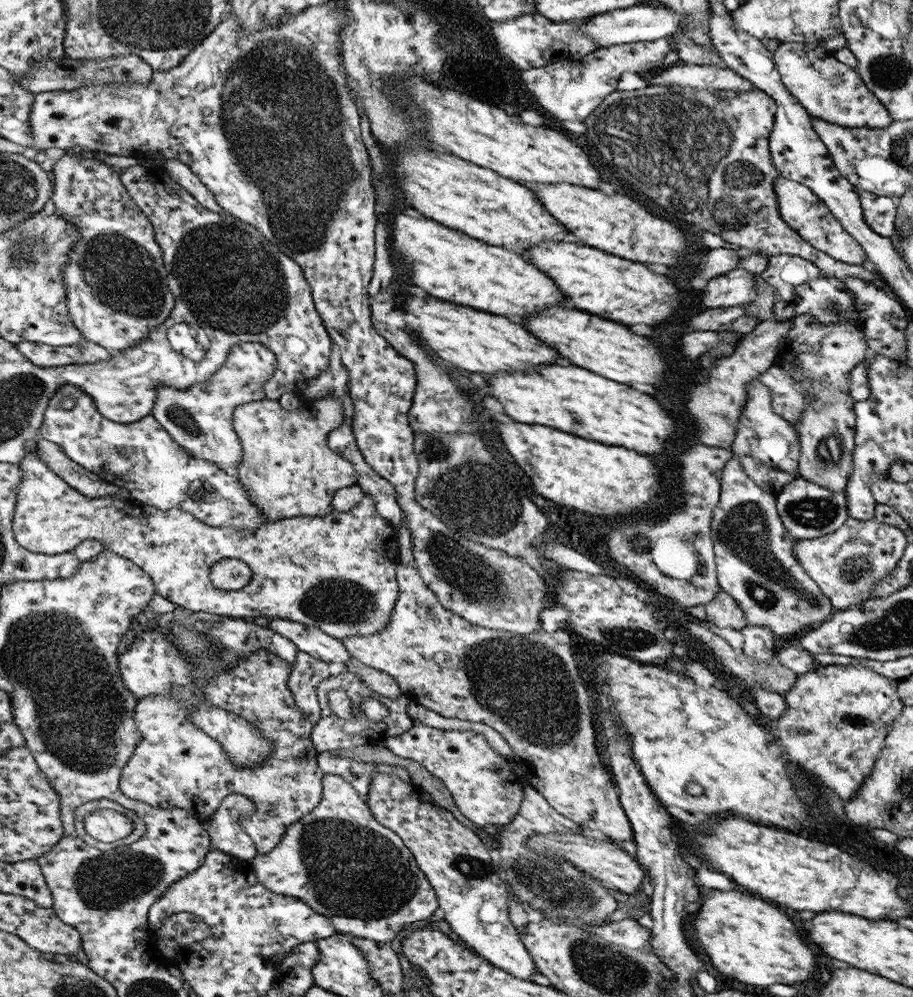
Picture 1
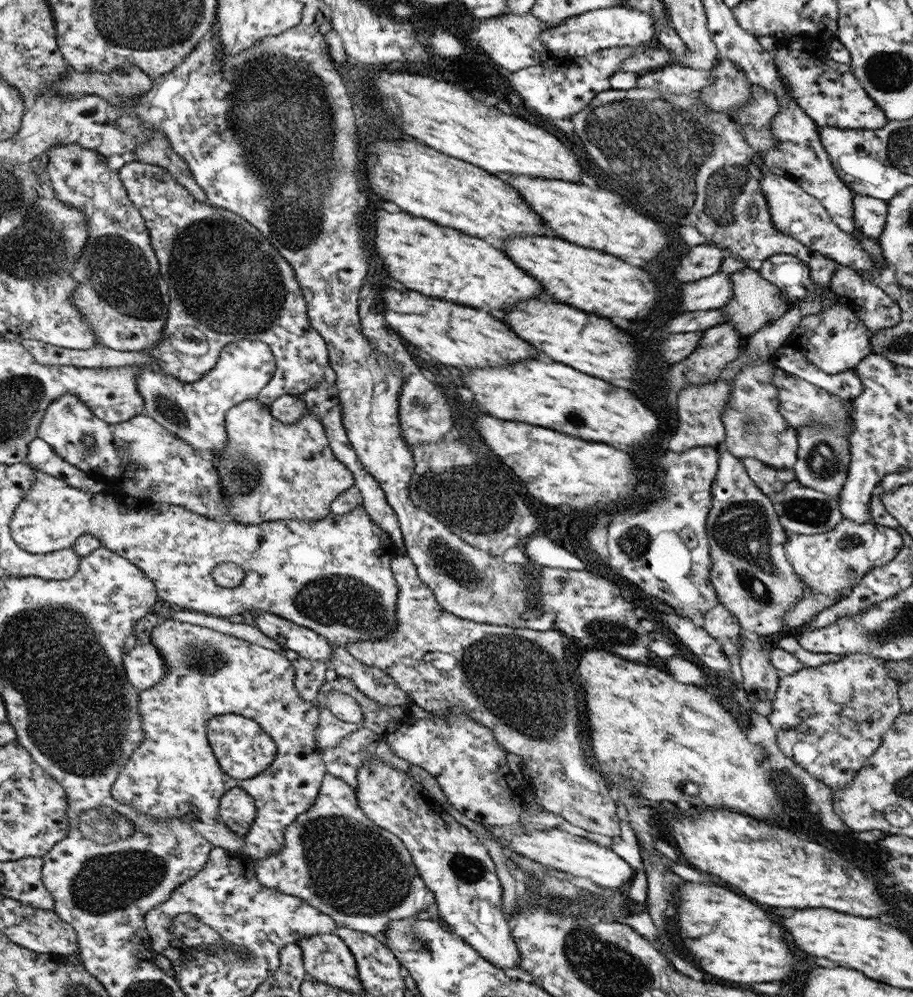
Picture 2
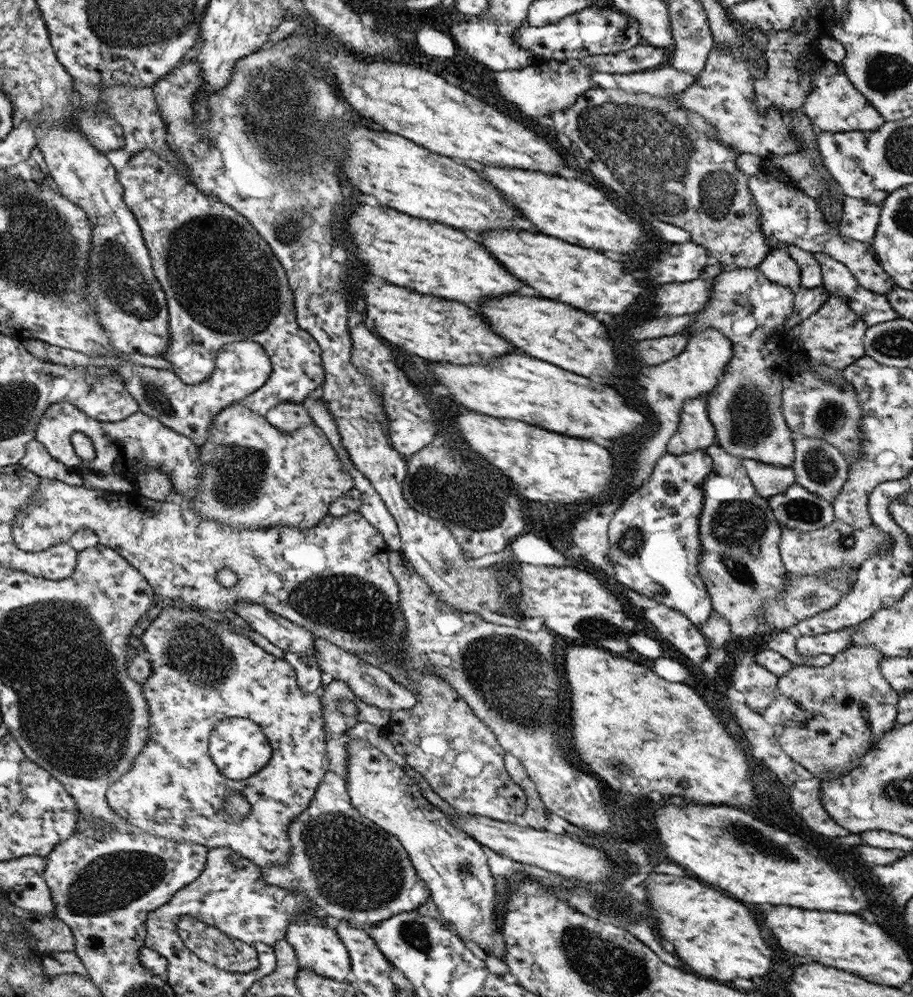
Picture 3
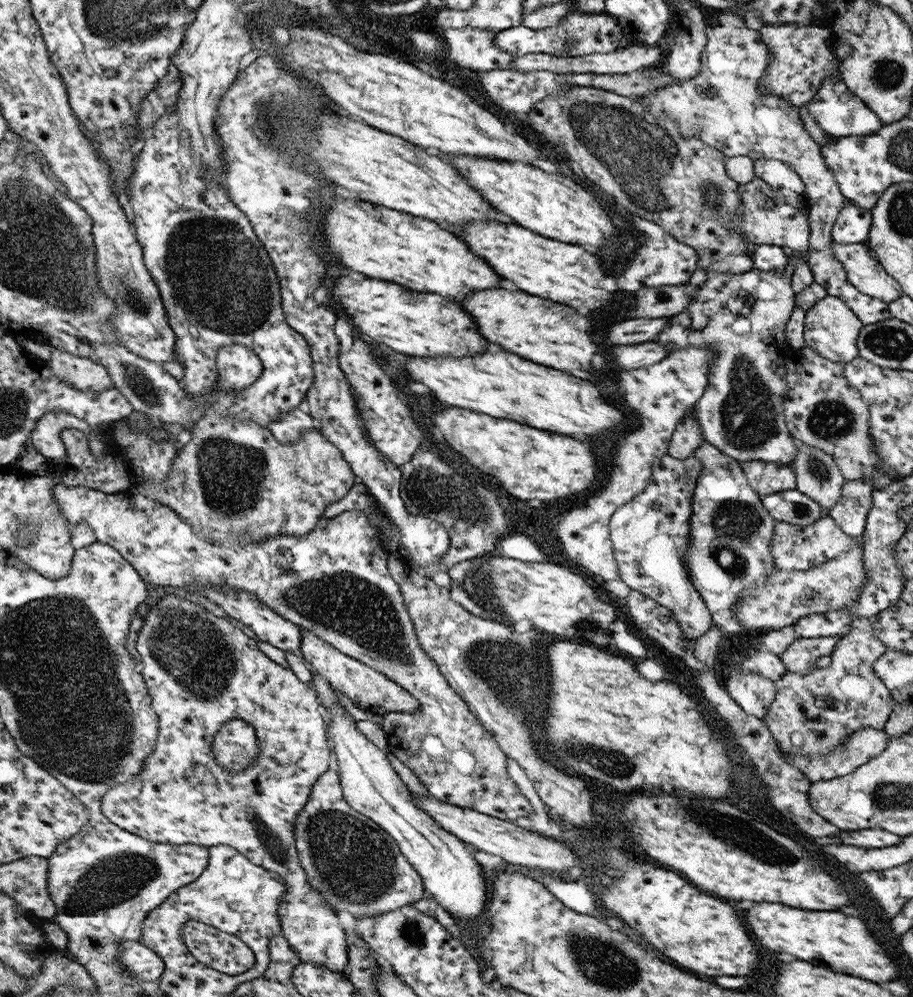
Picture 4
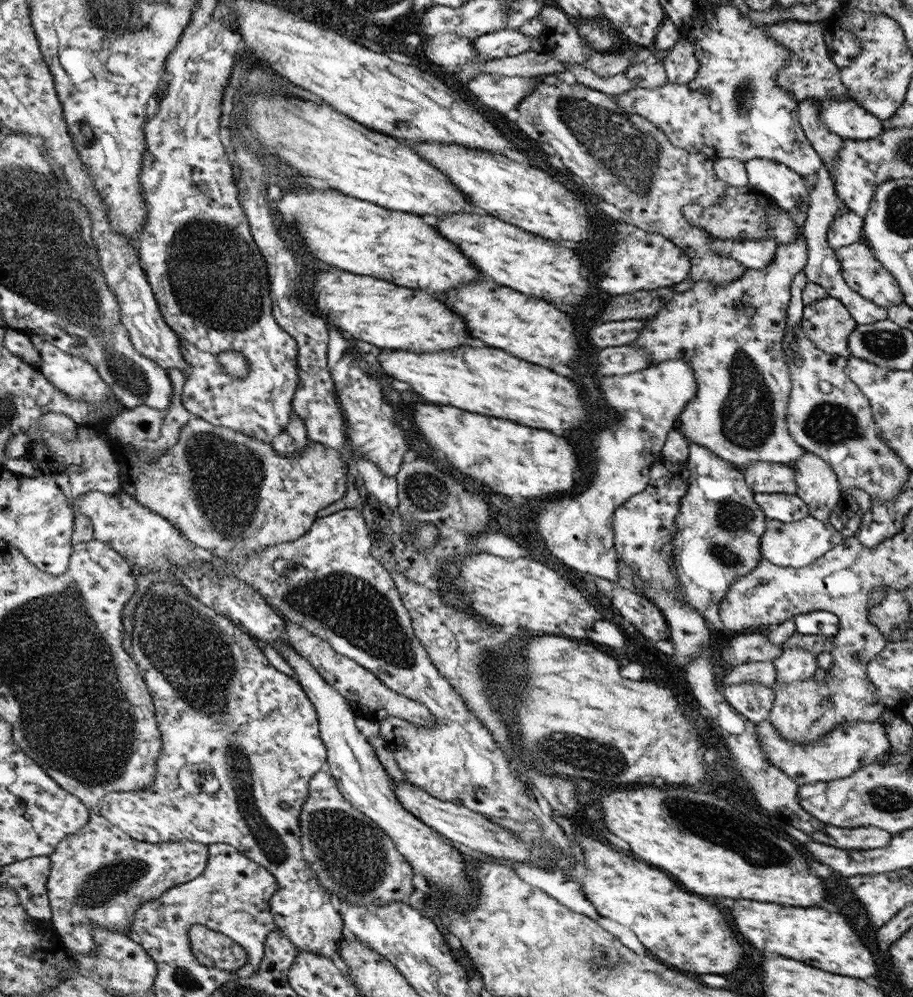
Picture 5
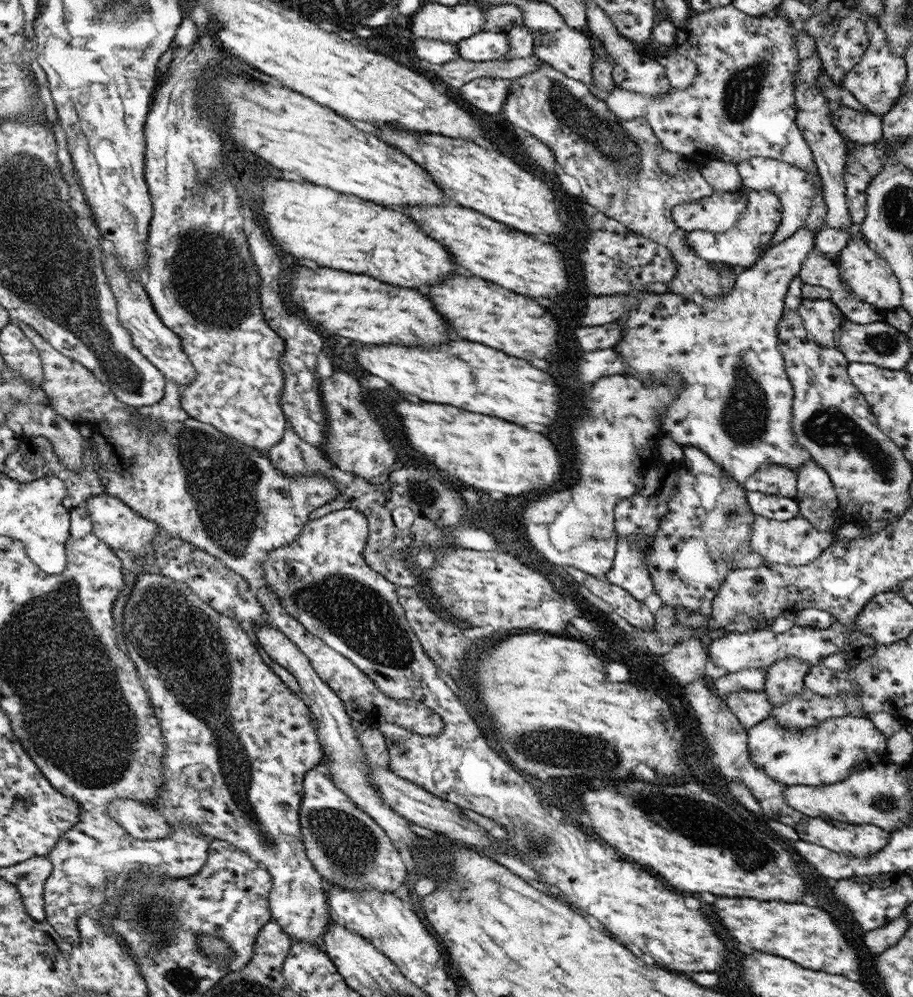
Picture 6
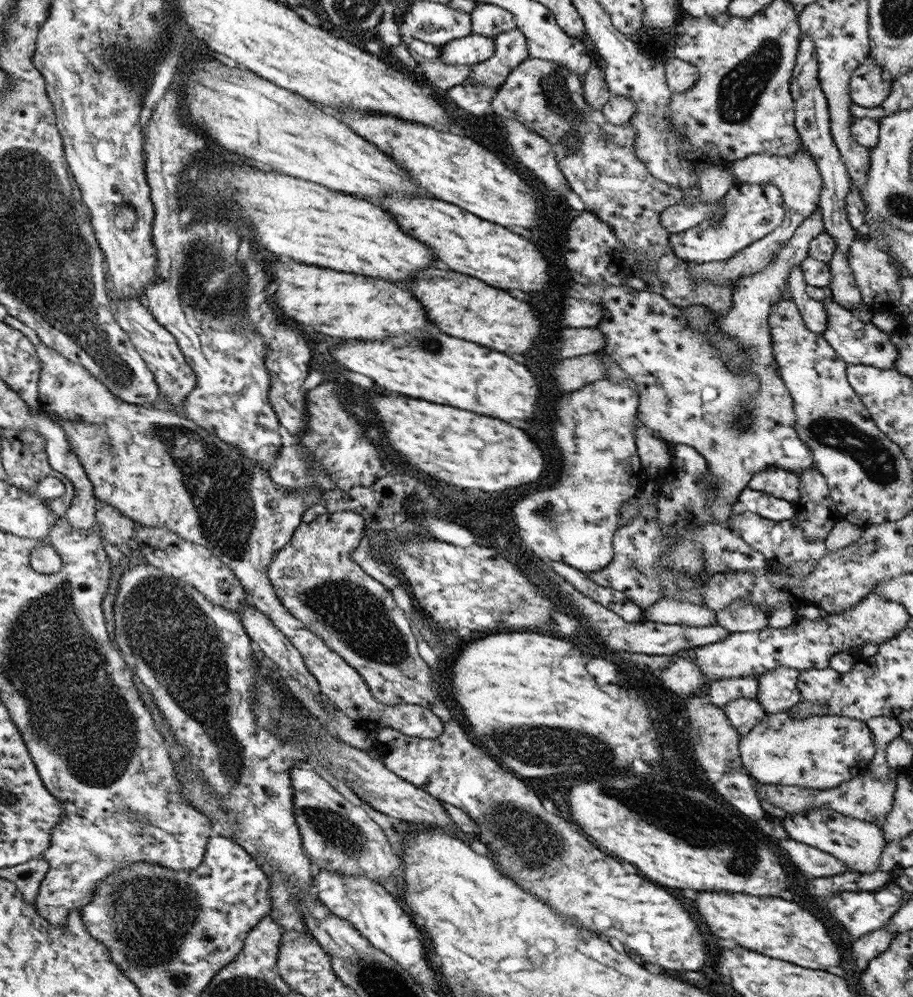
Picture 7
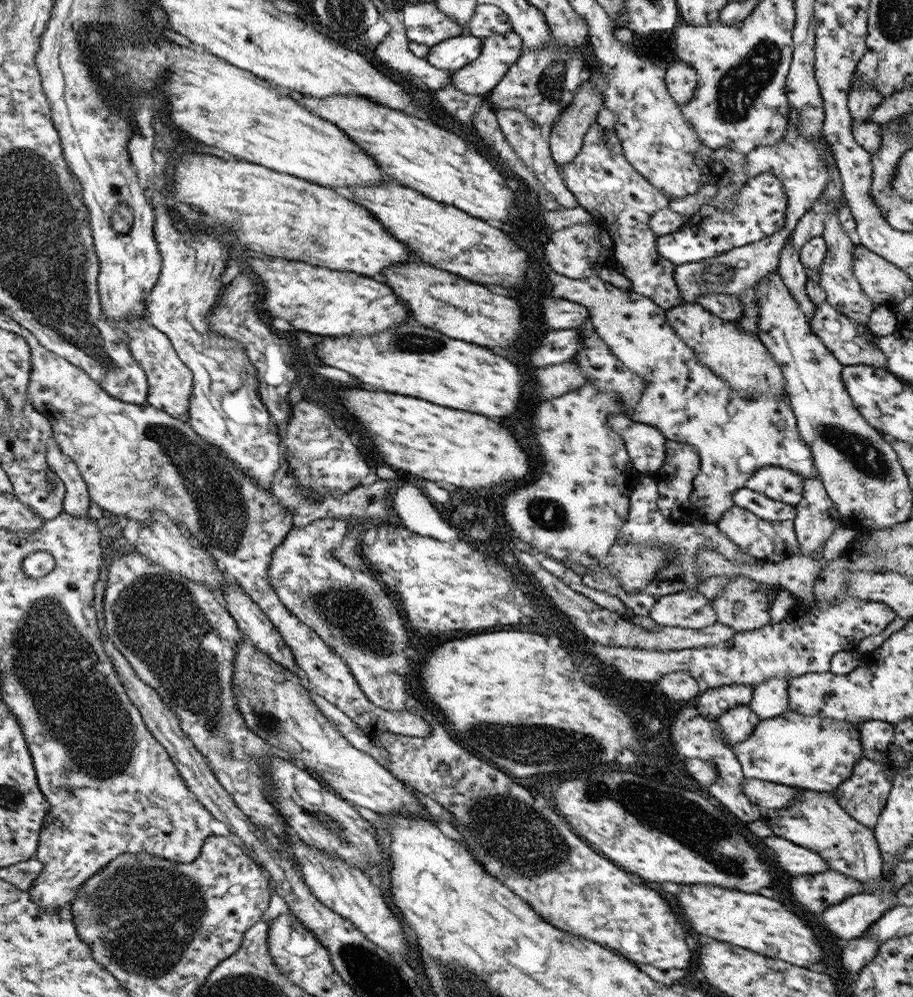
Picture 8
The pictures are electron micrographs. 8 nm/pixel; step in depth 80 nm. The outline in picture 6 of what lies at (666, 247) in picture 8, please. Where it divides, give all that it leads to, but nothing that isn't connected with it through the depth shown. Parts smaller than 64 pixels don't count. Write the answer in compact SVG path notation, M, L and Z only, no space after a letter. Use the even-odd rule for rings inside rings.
M740 188L746 195L746 210L738 220L734 230L718 234L718 232L688 231L686 243L695 250L696 257L712 263L722 263L738 268L752 268L764 258L764 253L772 244L772 236L776 234L780 226L782 206L778 196L770 193L769 190L754 190Z

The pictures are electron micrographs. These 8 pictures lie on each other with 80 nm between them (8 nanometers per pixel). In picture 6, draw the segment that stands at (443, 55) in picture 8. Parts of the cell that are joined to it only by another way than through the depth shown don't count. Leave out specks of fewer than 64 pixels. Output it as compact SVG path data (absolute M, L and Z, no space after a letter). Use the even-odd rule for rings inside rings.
M480 31L457 42L459 56L472 62L486 62L505 56L509 47L506 32Z

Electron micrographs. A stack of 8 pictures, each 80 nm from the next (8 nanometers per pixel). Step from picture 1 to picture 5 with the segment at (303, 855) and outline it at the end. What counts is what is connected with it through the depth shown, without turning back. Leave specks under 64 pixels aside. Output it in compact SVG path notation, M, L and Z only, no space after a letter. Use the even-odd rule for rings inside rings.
M323 770L311 778L309 797L303 812L299 815L302 830L303 855L311 865L311 871L319 878L320 884L330 895L342 901L357 905L390 905L392 900L402 900L412 892L412 868L402 858L403 853L394 848L392 840L384 834L383 827L356 810L348 799L343 797L337 779Z

